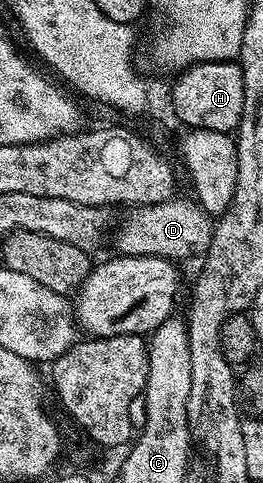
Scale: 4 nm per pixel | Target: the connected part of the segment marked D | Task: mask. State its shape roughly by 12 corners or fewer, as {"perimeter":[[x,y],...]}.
{"perimeter":[[192,198],[130,206],[117,255],[204,256],[214,220]]}

